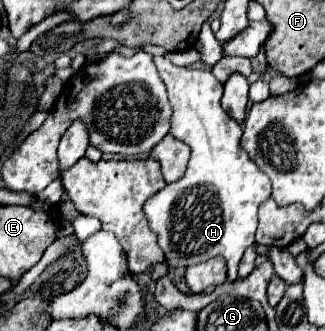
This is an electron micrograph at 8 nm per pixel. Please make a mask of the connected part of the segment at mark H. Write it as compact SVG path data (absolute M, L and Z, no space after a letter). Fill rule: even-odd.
M156 58L154 62L166 84L172 106L170 134L186 142L192 156L180 180L166 184L156 196L150 196L144 202L144 214L152 232L158 236L164 260L172 268L188 268L214 256L222 256L228 264L228 280L236 280L244 250L256 242L256 210L272 194L270 180L240 148L244 128L242 124L236 124L220 104L222 82L204 68L180 68L164 58Z

